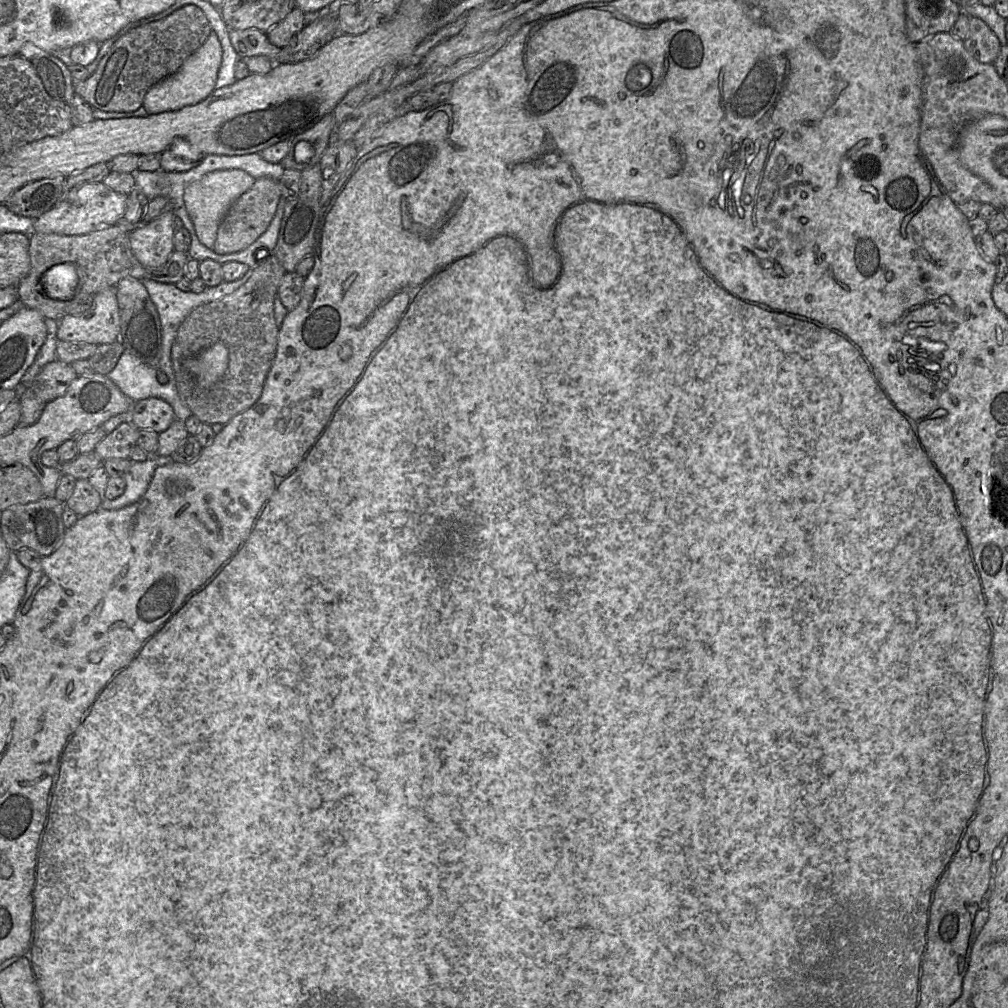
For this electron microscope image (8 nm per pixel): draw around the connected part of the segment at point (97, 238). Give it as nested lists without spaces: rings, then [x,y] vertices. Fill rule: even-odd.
[[[116,224],[81,235],[33,233],[30,235],[29,256],[29,272],[17,285],[19,300],[26,307],[35,309],[45,318],[55,321],[60,321],[68,314],[68,309],[74,307],[81,300],[104,288],[116,286],[122,278],[127,276],[139,280],[151,279],[175,284],[183,277],[185,265],[189,260],[187,252],[174,250],[162,267],[146,268],[140,264],[130,248],[129,232]],[[62,263],[75,264],[79,274],[79,283],[75,294],[70,301],[65,302],[55,301],[48,297],[41,283],[42,276],[48,269]]]

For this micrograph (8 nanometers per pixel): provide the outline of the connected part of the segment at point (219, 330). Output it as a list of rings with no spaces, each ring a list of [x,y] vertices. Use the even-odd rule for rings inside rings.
[[[270,254],[253,270],[249,279],[238,289],[218,300],[203,303],[194,308],[180,324],[171,350],[172,367],[176,387],[181,401],[202,423],[228,423],[234,416],[250,408],[260,397],[267,374],[272,366],[276,350],[279,327],[275,321],[274,303],[286,270],[274,254]],[[223,343],[229,353],[225,374],[212,386],[200,387],[187,369],[187,359],[197,355],[213,344]]]

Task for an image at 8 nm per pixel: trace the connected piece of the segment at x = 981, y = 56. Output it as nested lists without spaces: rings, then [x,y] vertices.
[[[969,16],[968,32],[963,44],[967,52],[981,63],[993,63],[1001,48],[995,33],[975,16]]]

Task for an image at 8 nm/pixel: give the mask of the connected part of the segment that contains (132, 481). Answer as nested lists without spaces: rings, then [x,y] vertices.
[[[152,454],[145,461],[131,461],[128,471],[124,474],[124,492],[112,500],[103,496],[100,508],[119,509],[138,501],[145,494],[155,469],[164,460],[168,459],[160,459]]]

